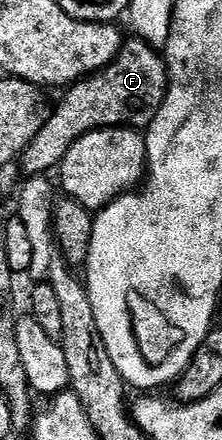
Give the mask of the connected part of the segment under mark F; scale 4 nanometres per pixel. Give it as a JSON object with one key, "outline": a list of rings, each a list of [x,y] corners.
{"outline":[[[138,37],[122,42],[121,51],[101,71],[93,75],[86,75],[78,79],[76,83],[69,84],[60,92],[61,100],[57,108],[48,112],[43,129],[31,141],[28,149],[21,154],[19,166],[22,176],[44,176],[49,170],[60,168],[63,157],[79,137],[83,137],[92,131],[107,129],[108,127],[132,127],[134,129],[148,129],[153,123],[153,118],[159,113],[161,102],[165,100],[165,93],[169,89],[169,73],[165,69],[164,58],[154,48]]]}

